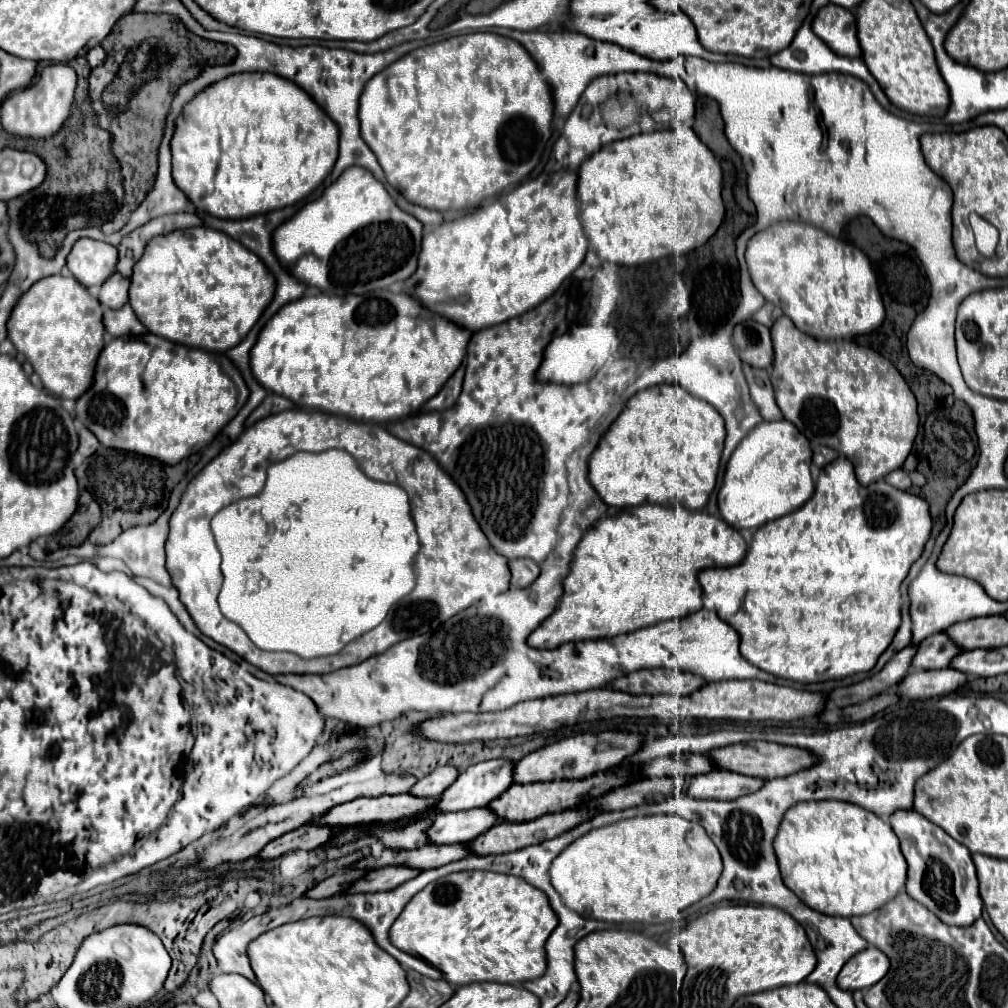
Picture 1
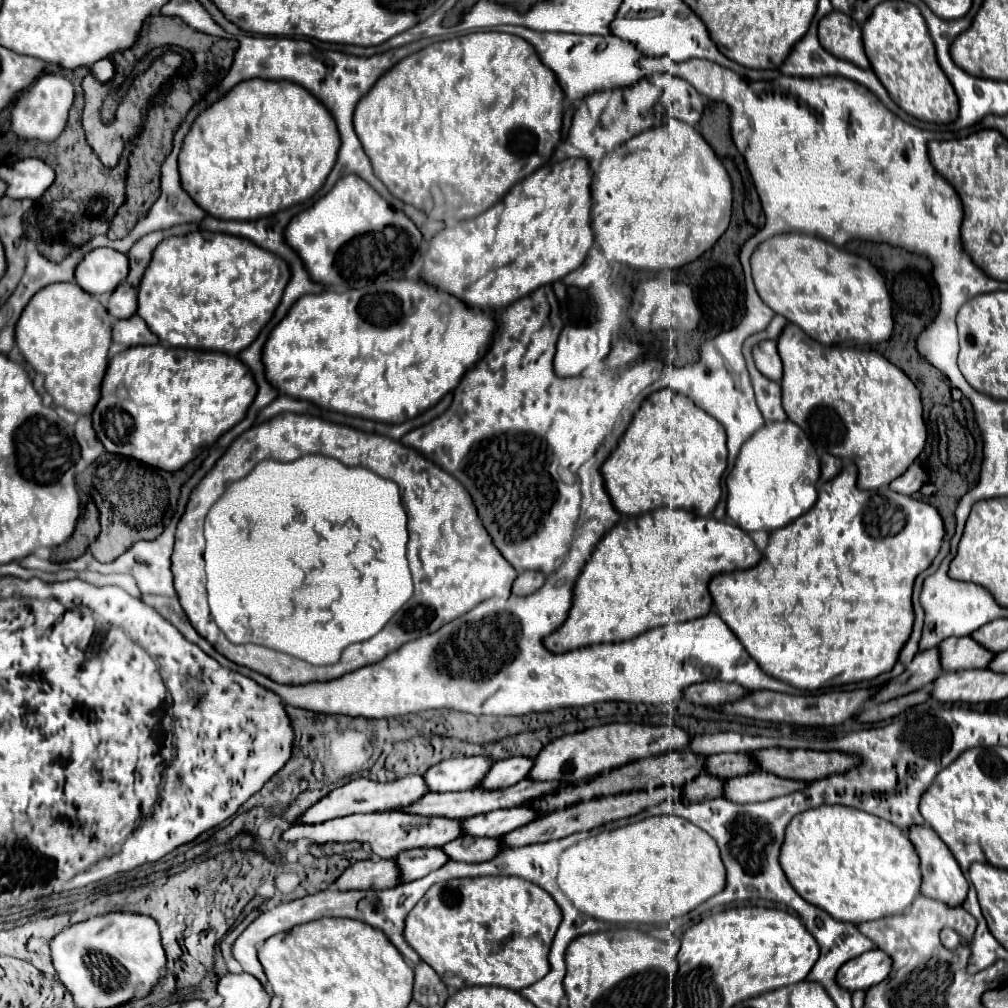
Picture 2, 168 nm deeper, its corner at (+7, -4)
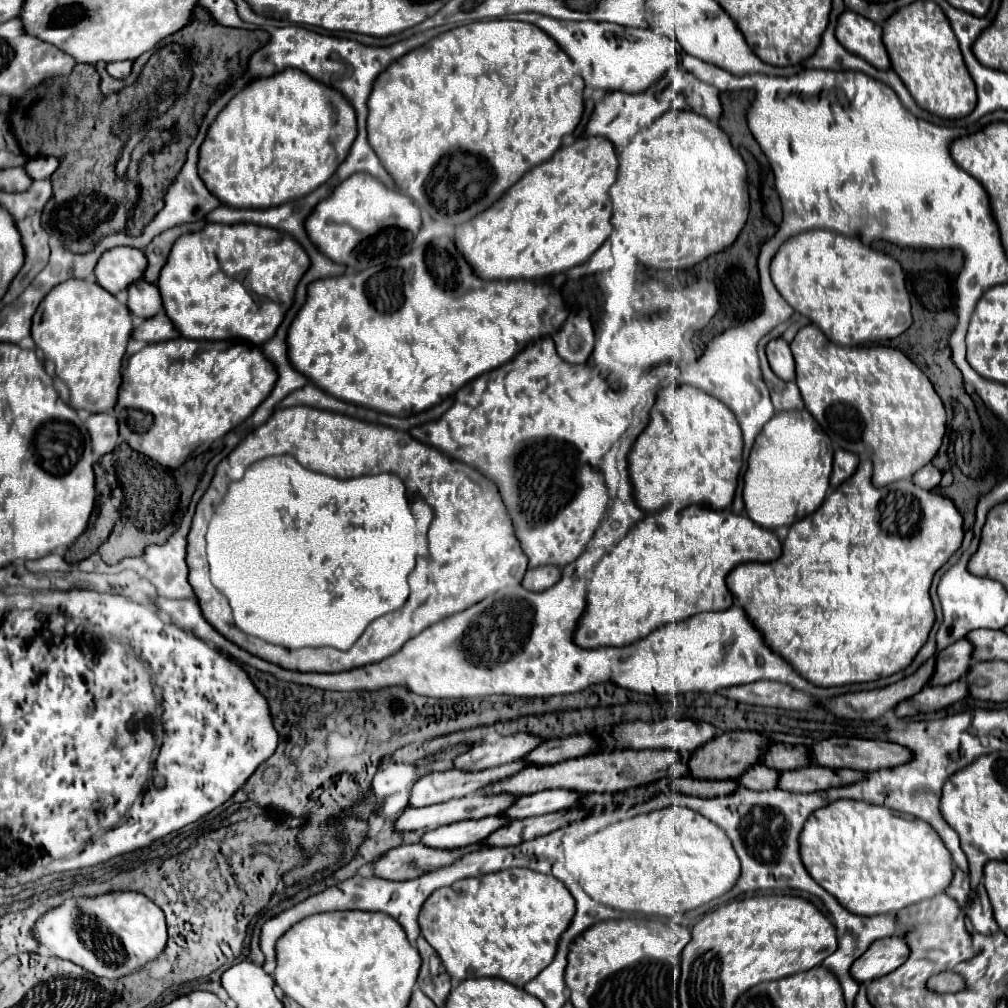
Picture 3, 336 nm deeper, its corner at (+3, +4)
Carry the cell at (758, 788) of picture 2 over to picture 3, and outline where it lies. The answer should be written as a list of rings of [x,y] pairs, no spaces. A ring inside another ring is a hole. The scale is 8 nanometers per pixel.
[[[816,764],[786,770],[778,776],[776,788],[788,790],[788,792],[814,792],[814,790],[828,790],[830,786],[846,786],[850,782],[856,782],[858,778],[864,778],[862,772],[856,770],[832,770],[822,768]]]

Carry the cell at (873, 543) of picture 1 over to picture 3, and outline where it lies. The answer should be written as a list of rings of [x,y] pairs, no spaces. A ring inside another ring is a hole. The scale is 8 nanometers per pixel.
[[[862,458],[858,464],[858,470],[854,472],[854,478],[848,478],[848,482],[842,482],[842,486],[838,486],[830,496],[826,496],[826,500],[822,502],[822,506],[816,512],[812,512],[810,516],[806,516],[800,522],[790,526],[790,532],[788,532],[786,540],[782,542],[780,558],[776,558],[772,562],[750,562],[746,566],[740,564],[726,578],[728,590],[732,592],[736,604],[740,604],[742,610],[746,610],[746,616],[752,620],[756,630],[762,634],[768,648],[774,654],[778,654],[780,658],[784,658],[802,678],[806,678],[808,682],[822,686],[822,688],[878,680],[878,678],[884,678],[884,676],[904,670],[912,662],[916,652],[926,642],[928,632],[934,624],[934,608],[932,608],[930,594],[928,594],[932,576],[952,556],[952,552],[956,552],[960,548],[962,536],[964,536],[962,534],[962,516],[956,510],[956,506],[952,504],[952,500],[948,500],[940,494],[922,490],[922,488],[914,486],[910,480],[898,480],[888,486],[876,488],[870,482],[870,474],[872,474],[870,458]]]

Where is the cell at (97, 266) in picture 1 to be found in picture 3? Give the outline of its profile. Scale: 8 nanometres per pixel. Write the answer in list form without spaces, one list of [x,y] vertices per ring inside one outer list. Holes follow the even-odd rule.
[[[120,246],[110,248],[100,256],[94,268],[94,276],[104,290],[108,290],[110,294],[118,294],[120,290],[128,288],[132,282],[142,278],[144,270],[146,270],[144,252]]]

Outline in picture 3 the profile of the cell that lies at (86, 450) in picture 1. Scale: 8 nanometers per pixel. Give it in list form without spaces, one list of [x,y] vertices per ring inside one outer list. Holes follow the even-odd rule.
[[[100,412],[100,414],[90,414],[86,420],[86,428],[92,440],[92,450],[96,456],[104,456],[112,452],[118,444],[118,426],[114,422],[114,414],[110,412]]]

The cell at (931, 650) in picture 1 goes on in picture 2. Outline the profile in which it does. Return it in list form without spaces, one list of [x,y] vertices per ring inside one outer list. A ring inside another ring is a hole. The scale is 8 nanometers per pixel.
[[[970,636],[966,638],[946,638],[940,646],[942,668],[944,670],[970,670],[970,668],[988,668],[994,654],[980,646]]]

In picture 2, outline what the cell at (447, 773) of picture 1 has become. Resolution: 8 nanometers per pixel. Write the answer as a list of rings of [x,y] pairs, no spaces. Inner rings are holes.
[[[470,756],[470,758],[452,758],[432,766],[424,778],[432,792],[458,792],[470,790],[480,784],[482,776],[488,774],[494,758],[490,756]]]

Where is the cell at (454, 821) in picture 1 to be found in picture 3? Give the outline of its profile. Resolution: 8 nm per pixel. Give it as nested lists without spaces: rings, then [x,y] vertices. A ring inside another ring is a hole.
[[[542,790],[530,796],[518,798],[510,808],[506,808],[500,816],[506,820],[522,820],[532,816],[544,816],[550,812],[566,810],[574,806],[574,802],[580,798],[578,792],[570,790]]]

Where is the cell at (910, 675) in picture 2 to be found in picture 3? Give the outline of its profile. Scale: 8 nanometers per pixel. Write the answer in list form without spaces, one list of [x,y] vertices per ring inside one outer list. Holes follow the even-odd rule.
[[[958,640],[950,644],[946,650],[940,650],[936,658],[936,668],[932,678],[928,680],[928,686],[960,680],[970,666],[970,656],[972,656],[972,646],[968,640]]]

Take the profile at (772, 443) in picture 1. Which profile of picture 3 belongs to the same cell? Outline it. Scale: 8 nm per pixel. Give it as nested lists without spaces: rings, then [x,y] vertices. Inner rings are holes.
[[[806,410],[778,412],[758,434],[744,472],[744,510],[762,528],[792,526],[824,500],[832,472],[832,442]]]

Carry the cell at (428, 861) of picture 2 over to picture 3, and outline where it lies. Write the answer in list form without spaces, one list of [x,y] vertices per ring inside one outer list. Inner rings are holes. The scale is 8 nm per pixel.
[[[490,816],[486,820],[466,820],[450,826],[442,826],[436,830],[430,830],[420,836],[420,842],[424,846],[436,848],[436,850],[452,850],[452,848],[464,848],[474,842],[482,842],[488,834],[498,830],[498,826],[504,826],[502,818]]]

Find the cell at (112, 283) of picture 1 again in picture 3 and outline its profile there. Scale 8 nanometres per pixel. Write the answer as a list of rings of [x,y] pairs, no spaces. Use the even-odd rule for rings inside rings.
[[[138,280],[128,286],[128,310],[132,316],[150,318],[162,310],[162,300],[158,288],[146,280]]]

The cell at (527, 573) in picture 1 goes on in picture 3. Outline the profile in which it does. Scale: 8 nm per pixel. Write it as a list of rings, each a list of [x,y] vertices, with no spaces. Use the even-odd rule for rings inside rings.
[[[538,566],[534,570],[526,570],[522,586],[526,590],[540,592],[540,590],[546,590],[546,588],[554,586],[560,580],[560,574],[562,572],[560,572],[558,566]]]

